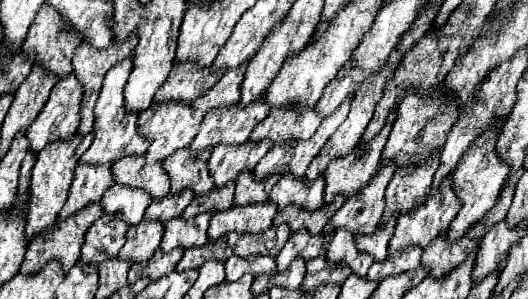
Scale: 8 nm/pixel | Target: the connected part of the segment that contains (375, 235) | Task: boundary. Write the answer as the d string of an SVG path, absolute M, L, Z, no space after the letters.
M393 215L387 223L379 223L371 235L361 235L361 233L355 235L357 249L371 253L375 261L383 261L387 257L387 243L395 231L395 219L397 215Z

